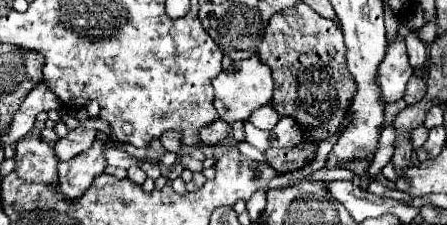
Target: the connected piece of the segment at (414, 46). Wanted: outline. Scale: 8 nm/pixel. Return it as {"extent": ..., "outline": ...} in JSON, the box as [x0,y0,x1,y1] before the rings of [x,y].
{"extent":[405,33,427,67],"outline":[[[407,33],[405,43],[407,43],[407,55],[409,55],[411,65],[413,65],[413,67],[423,65],[425,59],[427,59],[427,47],[425,47],[413,33]]]}

